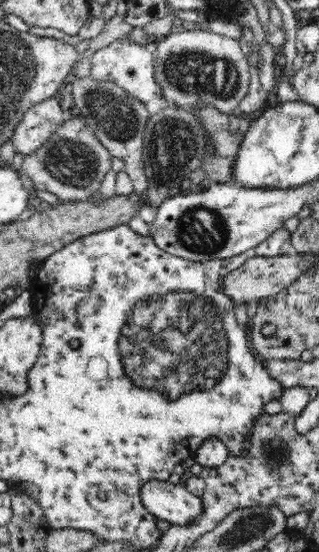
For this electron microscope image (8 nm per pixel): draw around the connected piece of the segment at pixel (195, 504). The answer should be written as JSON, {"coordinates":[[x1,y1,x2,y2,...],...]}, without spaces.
{"coordinates":[[147,480,139,488,143,507,157,520,186,526,203,512,201,497,190,493,185,486,168,480]]}

